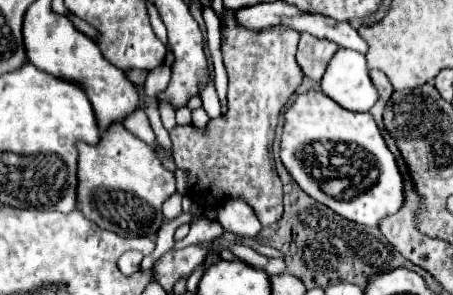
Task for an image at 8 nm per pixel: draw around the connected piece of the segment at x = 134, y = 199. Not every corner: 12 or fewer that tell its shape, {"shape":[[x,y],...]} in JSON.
{"shape":[[110,125],[78,143],[78,209],[120,237],[154,237],[174,173]]}

